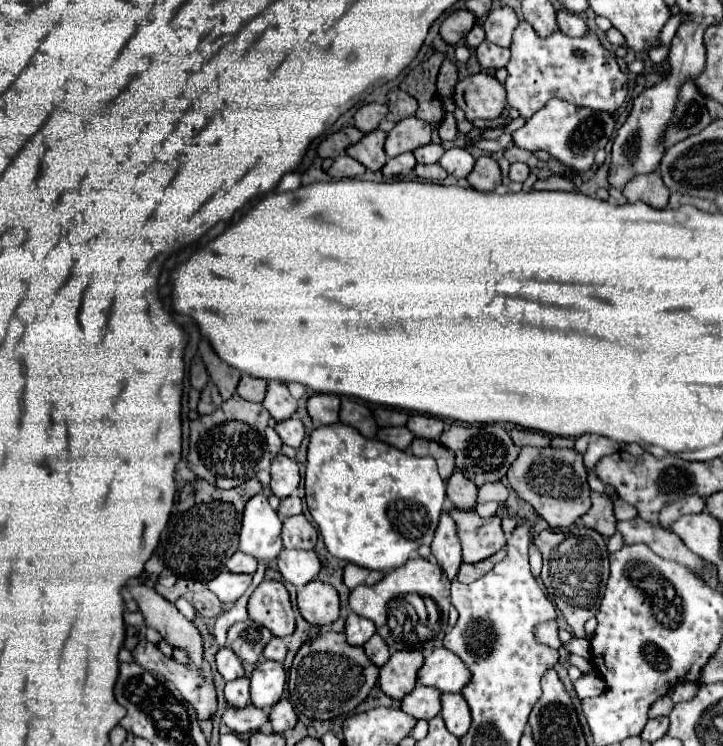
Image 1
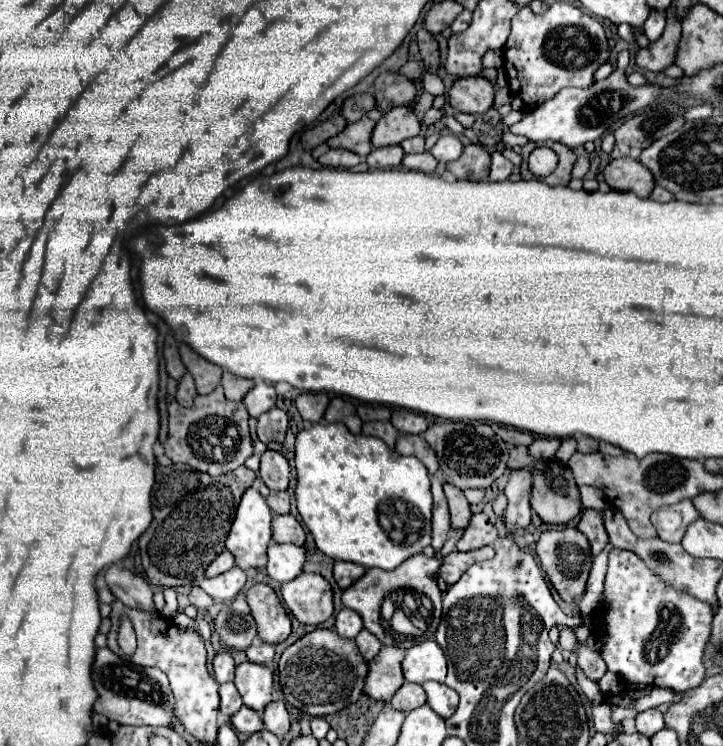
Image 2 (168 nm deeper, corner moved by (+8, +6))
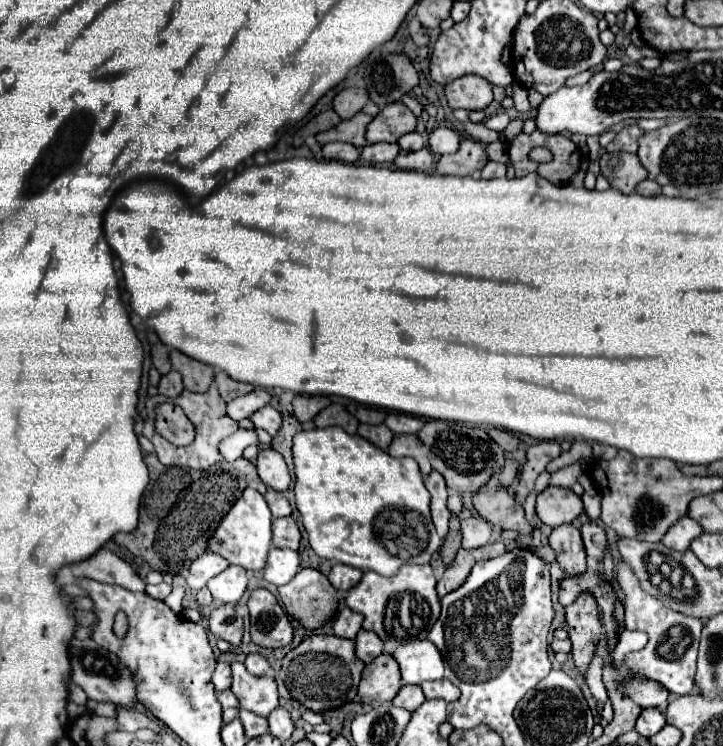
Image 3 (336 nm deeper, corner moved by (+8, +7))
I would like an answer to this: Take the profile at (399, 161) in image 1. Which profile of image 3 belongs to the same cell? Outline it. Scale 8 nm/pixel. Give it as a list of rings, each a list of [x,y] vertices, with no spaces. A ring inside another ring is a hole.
[[[375,143],[375,145],[363,147],[361,151],[361,159],[369,165],[391,163],[395,161],[397,155],[399,155],[399,145],[393,145],[393,143]]]

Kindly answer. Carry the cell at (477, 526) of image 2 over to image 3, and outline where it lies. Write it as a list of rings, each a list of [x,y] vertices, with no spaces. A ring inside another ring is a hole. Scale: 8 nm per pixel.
[[[481,517],[463,519],[461,531],[463,531],[463,549],[477,549],[477,547],[491,543],[493,539],[491,525]]]

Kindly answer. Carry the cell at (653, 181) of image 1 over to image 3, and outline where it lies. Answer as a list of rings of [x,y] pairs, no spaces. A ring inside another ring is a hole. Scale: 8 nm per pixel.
[[[605,153],[599,161],[601,175],[607,177],[613,189],[633,193],[635,187],[647,179],[647,171],[633,153]]]

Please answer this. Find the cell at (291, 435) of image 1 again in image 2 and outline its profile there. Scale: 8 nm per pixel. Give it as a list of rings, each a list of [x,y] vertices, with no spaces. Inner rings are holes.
[[[271,408],[269,412],[261,414],[257,418],[257,438],[261,442],[283,442],[285,440],[285,432],[287,432],[289,420],[287,414],[279,408]]]

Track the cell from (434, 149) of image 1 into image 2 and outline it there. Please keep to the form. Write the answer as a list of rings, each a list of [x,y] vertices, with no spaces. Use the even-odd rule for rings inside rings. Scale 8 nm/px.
[[[415,136],[415,138],[409,138],[409,140],[403,140],[401,146],[403,150],[409,154],[409,152],[423,152],[423,144],[425,144],[425,138],[423,136]]]

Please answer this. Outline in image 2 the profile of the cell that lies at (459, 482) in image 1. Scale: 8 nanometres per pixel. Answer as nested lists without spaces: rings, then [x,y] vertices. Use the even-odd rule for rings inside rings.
[[[445,484],[445,496],[449,502],[449,512],[451,512],[451,528],[453,530],[465,530],[469,524],[469,518],[471,518],[467,498],[453,484]]]

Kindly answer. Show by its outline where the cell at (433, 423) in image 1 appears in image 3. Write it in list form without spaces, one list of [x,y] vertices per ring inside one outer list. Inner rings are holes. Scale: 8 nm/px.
[[[393,411],[387,415],[385,425],[393,433],[419,433],[421,427],[425,425],[425,421],[421,417],[415,417],[415,415],[403,415],[399,411]]]

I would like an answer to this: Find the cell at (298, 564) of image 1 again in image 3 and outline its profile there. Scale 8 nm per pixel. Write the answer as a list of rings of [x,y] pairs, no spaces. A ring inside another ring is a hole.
[[[271,547],[269,551],[269,563],[265,565],[265,579],[273,585],[285,585],[295,577],[295,573],[301,569],[299,555],[291,549],[277,549]]]

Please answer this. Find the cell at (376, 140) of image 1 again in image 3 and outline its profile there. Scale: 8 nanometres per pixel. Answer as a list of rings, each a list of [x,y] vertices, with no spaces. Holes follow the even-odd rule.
[[[357,113],[355,117],[351,117],[347,121],[341,121],[337,127],[319,133],[317,135],[317,141],[321,145],[333,143],[333,141],[345,141],[345,143],[355,145],[357,149],[363,149],[367,145],[365,131],[367,131],[367,125],[371,123],[371,119],[373,117],[367,115],[367,113]]]

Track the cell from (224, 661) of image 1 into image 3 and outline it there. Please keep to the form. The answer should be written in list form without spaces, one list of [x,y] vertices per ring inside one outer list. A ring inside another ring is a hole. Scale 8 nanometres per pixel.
[[[225,661],[217,663],[217,669],[213,673],[213,685],[215,685],[217,691],[231,687],[231,667],[229,667],[229,663],[225,663]]]

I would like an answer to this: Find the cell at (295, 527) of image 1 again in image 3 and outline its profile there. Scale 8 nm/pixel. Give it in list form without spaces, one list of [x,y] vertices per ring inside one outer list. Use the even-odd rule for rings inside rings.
[[[291,515],[273,521],[273,545],[275,547],[287,547],[287,549],[297,551],[299,541],[301,541],[301,531]]]

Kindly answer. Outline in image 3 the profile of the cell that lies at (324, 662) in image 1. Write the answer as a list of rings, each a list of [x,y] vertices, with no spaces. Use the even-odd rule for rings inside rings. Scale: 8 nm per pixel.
[[[337,635],[305,637],[295,649],[291,649],[283,657],[285,685],[291,697],[315,713],[337,709],[353,701],[357,695],[363,667],[365,665],[355,655],[355,643],[351,639],[341,639]]]

